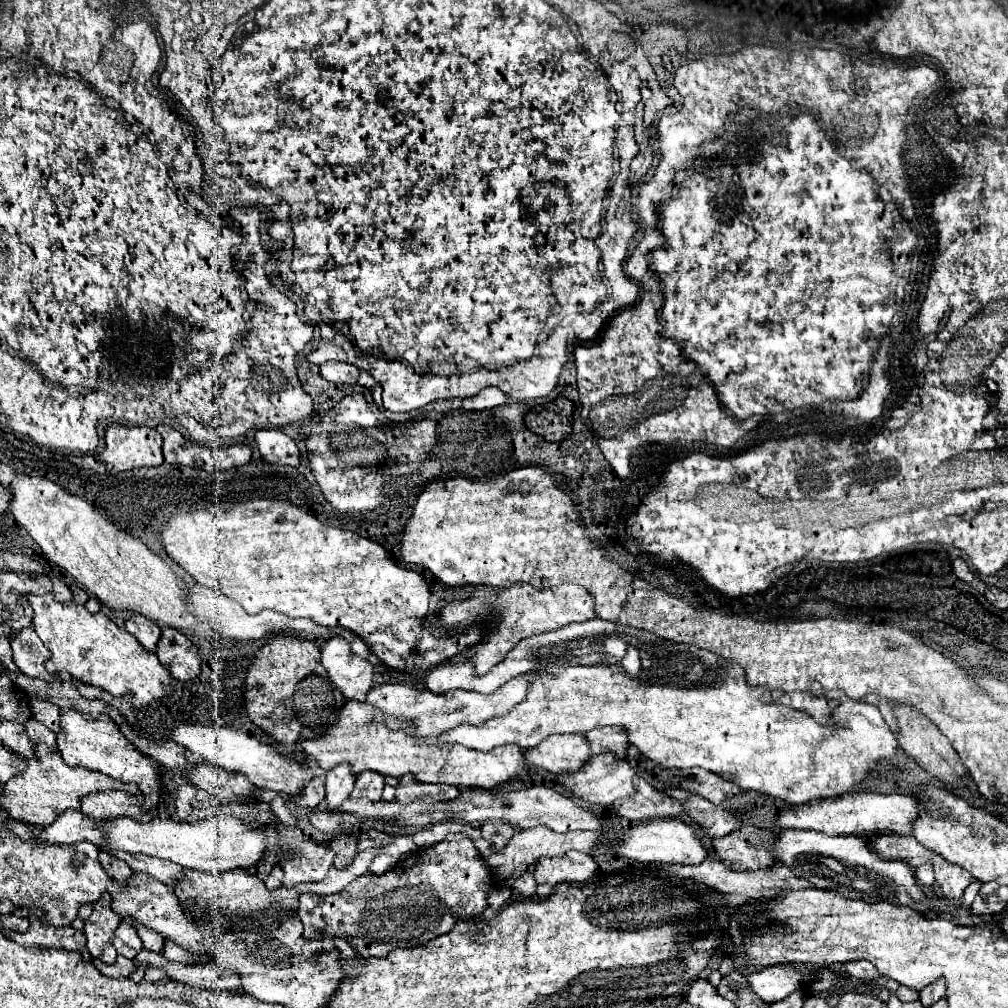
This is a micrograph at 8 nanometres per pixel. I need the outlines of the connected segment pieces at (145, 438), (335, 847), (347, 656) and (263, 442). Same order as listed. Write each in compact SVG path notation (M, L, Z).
M116 423L106 427L106 447L102 453L82 455L82 465L96 473L118 473L118 471L128 471L134 467L156 467L162 463L164 463L162 439L156 429L124 427L124 425L116 425Z
M340 835L340 839L334 839L334 841L328 843L328 847L336 853L336 859L334 859L336 869L344 869L344 867L348 867L352 863L352 859L358 853L356 841L358 839L354 835Z
M332 637L322 645L322 665L330 681L342 691L346 699L364 701L372 687L372 663L352 653L344 637Z
M268 429L268 431L256 431L256 445L266 463L272 465L300 465L300 453L296 443L282 431Z

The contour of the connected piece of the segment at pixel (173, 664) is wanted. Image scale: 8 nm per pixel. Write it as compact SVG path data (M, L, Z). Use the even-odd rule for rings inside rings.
M164 627L156 649L158 659L170 667L170 673L178 681L190 681L200 673L200 655L196 645L178 629Z

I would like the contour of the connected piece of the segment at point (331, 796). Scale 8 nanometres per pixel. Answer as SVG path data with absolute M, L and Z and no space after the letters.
M346 763L326 771L324 777L326 777L326 807L328 811L336 811L344 803L344 799L350 797L356 777L352 775Z

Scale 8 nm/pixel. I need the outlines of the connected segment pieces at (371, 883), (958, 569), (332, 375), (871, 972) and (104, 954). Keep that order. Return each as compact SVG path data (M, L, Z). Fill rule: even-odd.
M450 833L444 841L438 845L416 851L408 855L404 861L396 863L392 871L384 875L372 875L364 873L358 879L354 879L344 891L332 893L332 895L316 895L316 893L304 893L300 895L300 907L298 917L304 925L304 937L306 939L324 939L324 937L346 937L348 943L356 949L356 953L362 959L368 957L384 957L394 949L410 949L410 937L418 943L428 943L442 933L448 933L458 919L480 915L488 901L488 877L490 871L476 851L474 843L462 835L462 833Z
M960 557L954 559L952 567L954 567L954 573L956 573L958 579L962 579L968 585L974 585L976 583L976 575L974 575L974 571L968 567L968 563L964 559L960 559Z
M326 361L320 365L320 375L332 383L358 383L362 371L350 363Z
M852 961L852 963L846 963L844 965L844 971L850 977L862 979L862 981L878 981L880 979L878 969L872 963L868 963L868 961Z
M104 893L92 909L92 915L84 921L84 935L86 935L86 947L92 957L98 957L100 961L112 965L116 961L116 949L112 947L112 937L116 927L122 923L122 919L112 911L110 907L110 895Z

